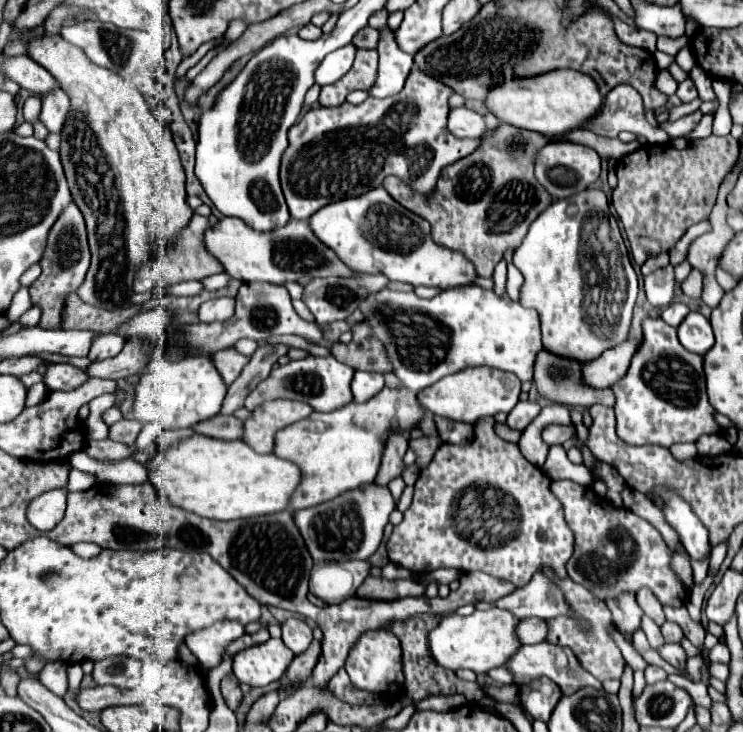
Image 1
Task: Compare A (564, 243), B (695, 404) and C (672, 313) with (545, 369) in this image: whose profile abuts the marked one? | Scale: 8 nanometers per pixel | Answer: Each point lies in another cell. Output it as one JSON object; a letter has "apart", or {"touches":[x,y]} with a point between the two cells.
{"A":{"touches":[564,355]},"B":{"touches":[613,395]},"C":"apart"}

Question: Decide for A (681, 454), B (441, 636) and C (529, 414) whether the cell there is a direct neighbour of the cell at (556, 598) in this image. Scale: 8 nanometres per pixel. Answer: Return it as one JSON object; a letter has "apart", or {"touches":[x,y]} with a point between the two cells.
{"A":"apart","B":{"touches":[507,611]},"C":"apart"}

